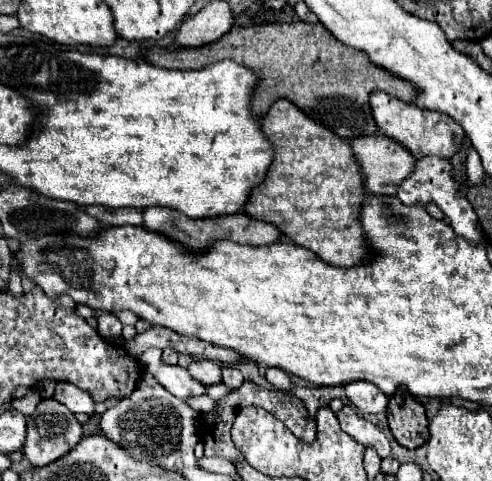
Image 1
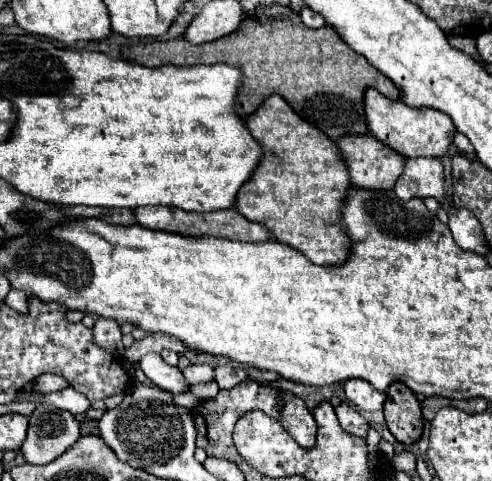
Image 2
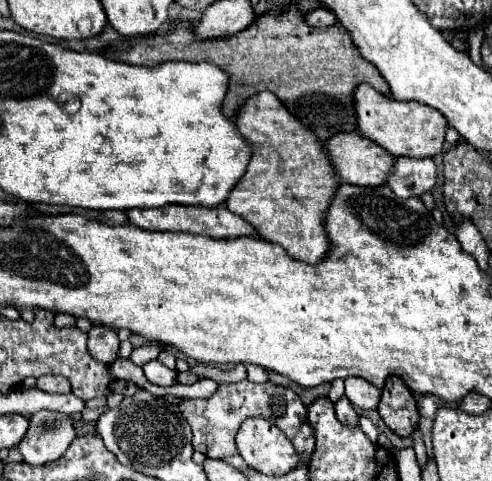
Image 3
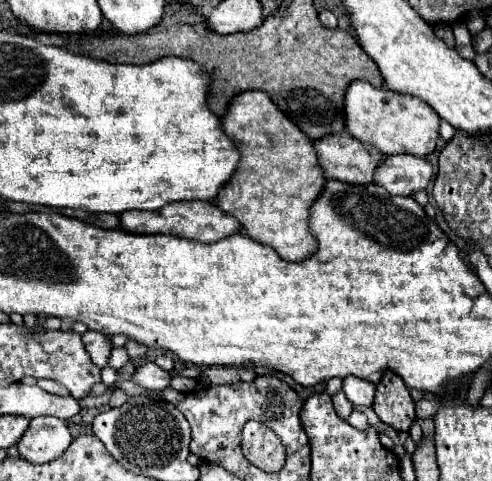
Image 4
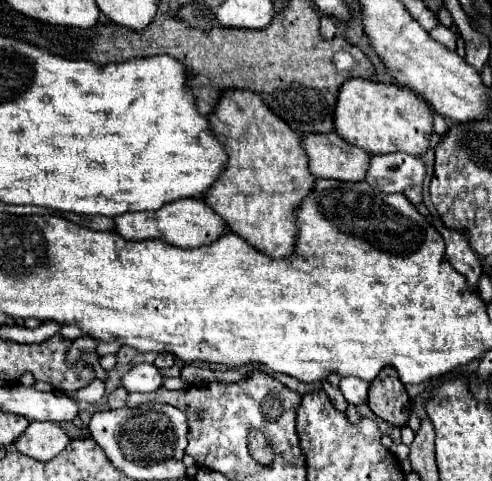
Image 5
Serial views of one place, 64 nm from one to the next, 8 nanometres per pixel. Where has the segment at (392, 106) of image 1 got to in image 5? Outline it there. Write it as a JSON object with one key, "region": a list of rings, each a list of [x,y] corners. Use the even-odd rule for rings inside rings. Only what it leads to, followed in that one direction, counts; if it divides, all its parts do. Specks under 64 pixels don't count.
{"region":[[[352,78],[340,86],[334,112],[334,130],[342,140],[366,150],[368,154],[406,152],[418,156],[430,146],[432,112],[428,102],[408,88]]]}

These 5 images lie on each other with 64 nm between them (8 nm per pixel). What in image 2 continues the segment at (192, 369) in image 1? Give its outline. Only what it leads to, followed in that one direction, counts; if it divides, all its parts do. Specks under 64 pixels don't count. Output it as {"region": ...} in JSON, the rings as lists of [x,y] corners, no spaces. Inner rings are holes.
{"region":[[[188,366],[184,370],[184,378],[188,378],[190,384],[210,382],[214,378],[214,370],[210,366]]]}

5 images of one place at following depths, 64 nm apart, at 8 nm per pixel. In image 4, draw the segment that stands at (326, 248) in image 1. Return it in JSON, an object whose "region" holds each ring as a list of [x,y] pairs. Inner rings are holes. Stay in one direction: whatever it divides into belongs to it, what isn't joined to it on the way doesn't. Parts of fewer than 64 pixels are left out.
{"region":[[[248,90],[248,92],[236,94],[228,104],[226,114],[222,116],[222,128],[224,128],[226,136],[238,148],[240,164],[236,166],[232,180],[228,180],[228,184],[224,184],[224,188],[220,188],[218,196],[214,198],[214,204],[222,212],[234,216],[240,222],[242,234],[250,236],[252,240],[256,240],[260,244],[274,248],[280,258],[292,260],[292,262],[304,260],[316,248],[316,240],[308,232],[308,210],[324,186],[324,176],[318,168],[318,160],[312,150],[312,140],[308,136],[304,136],[296,128],[296,124],[292,124],[272,104],[268,94],[264,96],[264,92],[260,92],[260,90]]]}

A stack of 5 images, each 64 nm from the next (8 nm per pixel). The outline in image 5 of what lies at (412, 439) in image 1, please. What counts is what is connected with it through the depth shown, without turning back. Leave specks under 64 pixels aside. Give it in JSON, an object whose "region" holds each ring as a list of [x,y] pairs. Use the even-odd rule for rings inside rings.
{"region":[[[386,366],[384,370],[380,370],[376,380],[370,382],[368,406],[378,418],[394,426],[400,426],[400,428],[406,426],[408,412],[410,412],[410,400],[404,390],[404,384],[400,382],[392,366]]]}

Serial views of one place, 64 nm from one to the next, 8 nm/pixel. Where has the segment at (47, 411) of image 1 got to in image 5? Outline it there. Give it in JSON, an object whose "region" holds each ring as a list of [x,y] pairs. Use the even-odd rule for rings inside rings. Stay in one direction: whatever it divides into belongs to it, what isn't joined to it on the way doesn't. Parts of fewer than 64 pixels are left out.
{"region":[[[30,422],[30,428],[14,442],[16,450],[40,462],[52,460],[68,446],[70,438],[56,422]]]}

